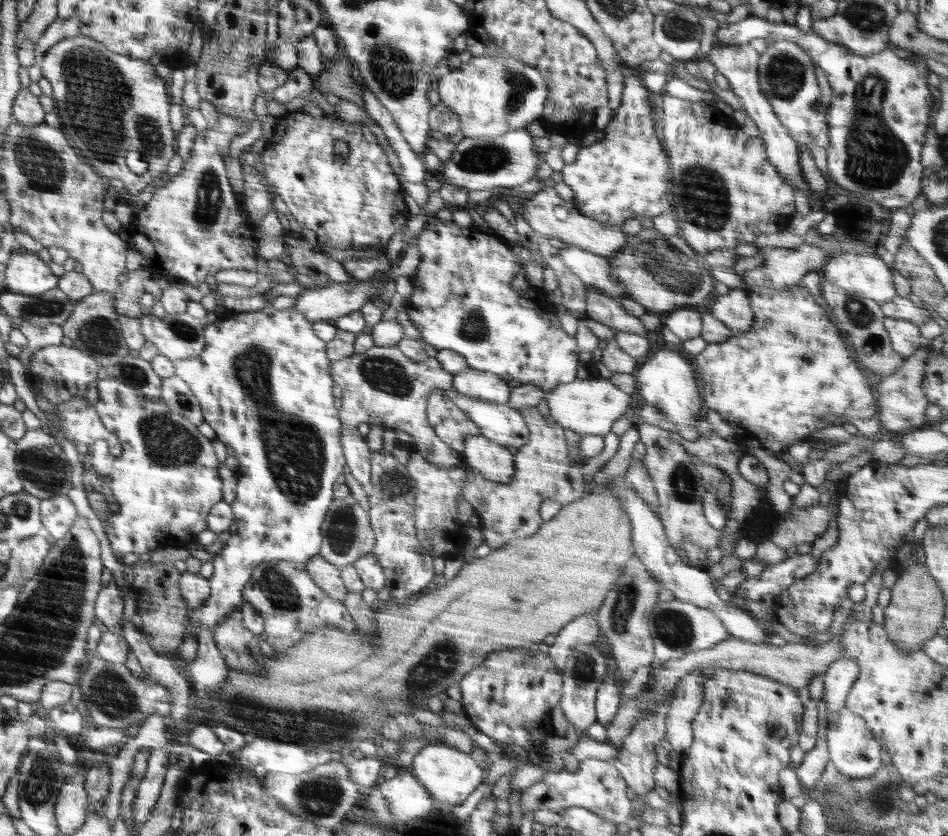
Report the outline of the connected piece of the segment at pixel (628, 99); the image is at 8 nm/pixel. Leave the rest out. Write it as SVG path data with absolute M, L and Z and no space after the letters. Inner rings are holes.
M632 67L622 68L622 98L610 123L603 130L604 138L590 146L580 148L573 163L564 165L562 182L573 192L576 209L585 216L602 222L607 226L622 226L632 218L646 217L654 220L658 214L672 212L670 198L670 180L668 158L663 150L663 144L658 136L657 118L652 110L652 92L648 90L643 77L634 74Z

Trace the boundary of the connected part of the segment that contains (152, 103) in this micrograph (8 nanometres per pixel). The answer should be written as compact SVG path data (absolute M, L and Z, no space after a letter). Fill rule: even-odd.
M82 36L68 37L45 52L38 64L41 74L51 82L55 111L60 118L59 129L71 140L71 146L80 150L84 158L96 167L100 174L124 183L124 190L132 195L138 194L150 184L150 180L159 178L167 170L170 160L176 153L173 148L176 136L170 124L170 106L167 90L168 82L156 73L155 65L144 59L116 54L108 50L103 43L94 38ZM135 150L146 157L148 171L134 174L126 165L126 152Z

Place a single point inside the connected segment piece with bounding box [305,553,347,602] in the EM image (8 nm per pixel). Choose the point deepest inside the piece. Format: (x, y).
(327, 576)

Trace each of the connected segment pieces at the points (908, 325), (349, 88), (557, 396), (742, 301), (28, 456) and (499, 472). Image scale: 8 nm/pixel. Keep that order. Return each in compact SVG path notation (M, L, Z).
M885 318L883 326L891 340L891 347L907 359L922 345L921 332L909 321L896 318Z
M341 55L330 69L319 74L316 87L322 94L333 93L340 99L348 100L366 111L361 86L352 78L349 60L346 56Z
M600 376L576 379L556 386L544 396L547 412L552 415L564 430L572 429L581 435L605 435L611 432L614 422L621 416L627 416L635 409L632 395Z
M729 289L728 294L714 295L706 306L716 319L728 326L731 333L746 333L752 325L747 289Z
M27 429L20 440L15 441L15 468L22 479L23 491L40 500L56 494L68 494L72 488L72 468L64 450L54 437L41 429Z
M480 434L464 439L461 460L479 470L484 478L492 482L505 483L514 475L513 454L507 447L488 440Z

